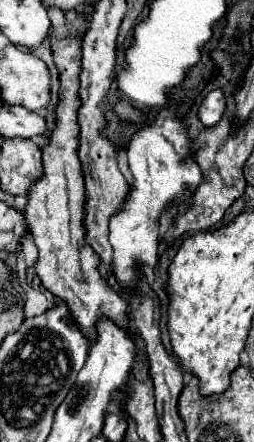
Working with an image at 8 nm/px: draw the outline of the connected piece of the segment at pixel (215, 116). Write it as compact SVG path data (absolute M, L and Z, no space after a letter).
M213 90L207 94L205 102L199 108L199 118L205 126L215 126L221 122L223 114L227 112L227 98L223 90Z

